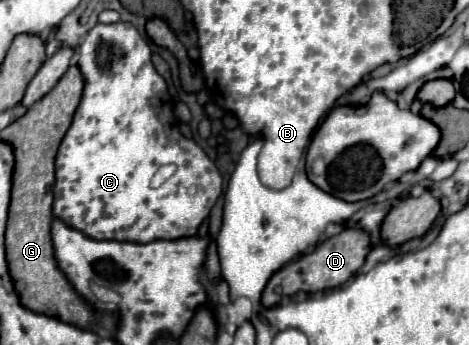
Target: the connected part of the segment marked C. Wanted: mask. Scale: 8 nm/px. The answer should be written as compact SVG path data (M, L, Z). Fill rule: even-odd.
M118 21L118 23L110 23L110 25L104 25L104 23L98 23L92 31L88 31L88 35L84 37L82 45L80 45L80 69L84 73L84 79L86 79L86 87L84 87L84 95L82 95L82 101L74 113L74 121L60 145L60 151L58 151L58 157L56 157L56 183L54 183L54 215L58 219L62 219L66 225L86 233L88 237L92 239L116 239L116 241L136 241L136 243L148 243L148 241L154 241L154 239L180 239L180 237L188 237L188 235L196 235L198 227L202 225L202 221L208 217L210 209L214 207L216 199L220 197L222 193L222 177L216 169L216 165L206 157L206 153L192 141L192 139L186 139L180 131L178 131L178 123L176 123L176 117L174 117L174 111L172 111L172 101L170 101L170 95L168 95L168 89L166 89L166 83L164 79L156 73L152 61L150 61L150 47L148 43L140 37L138 29L132 25L132 23L124 23L124 21ZM162 165L176 165L176 173L166 179L158 189L150 189L150 179L152 175L156 173L158 167Z

